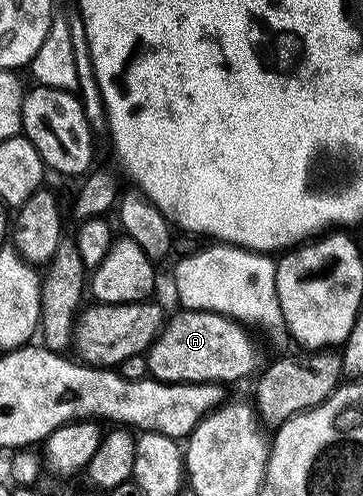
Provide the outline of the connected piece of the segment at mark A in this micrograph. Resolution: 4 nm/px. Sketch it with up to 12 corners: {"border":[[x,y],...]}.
{"border":[[184,310],[146,354],[158,383],[232,385],[260,370],[246,326]]}

